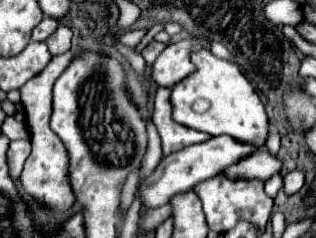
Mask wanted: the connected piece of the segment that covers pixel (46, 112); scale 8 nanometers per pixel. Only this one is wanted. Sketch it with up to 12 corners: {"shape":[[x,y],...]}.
{"shape":[[72,53],[52,57],[20,89],[32,153],[22,189],[68,215],[68,151],[50,129],[52,85]]}

